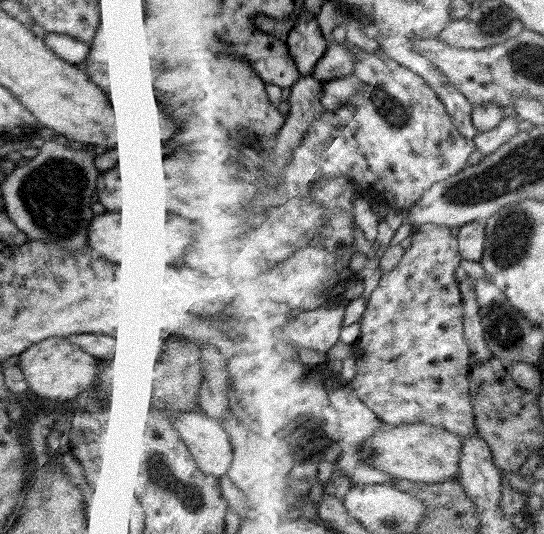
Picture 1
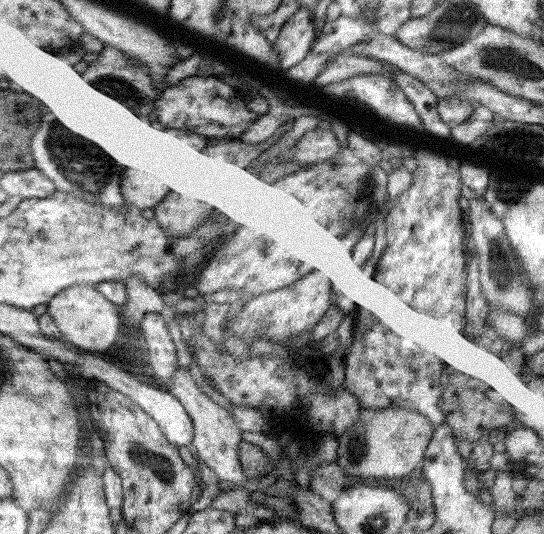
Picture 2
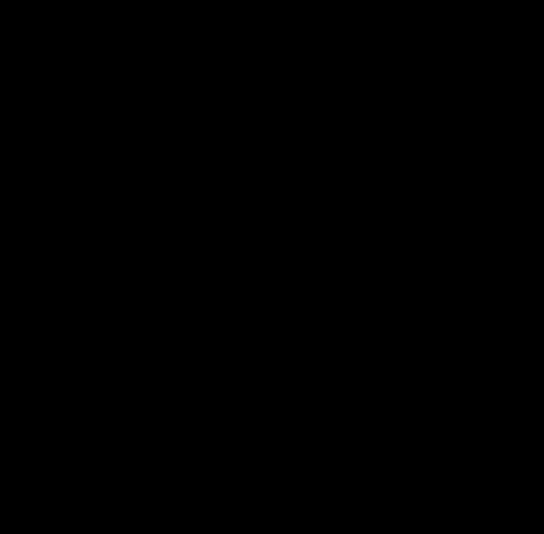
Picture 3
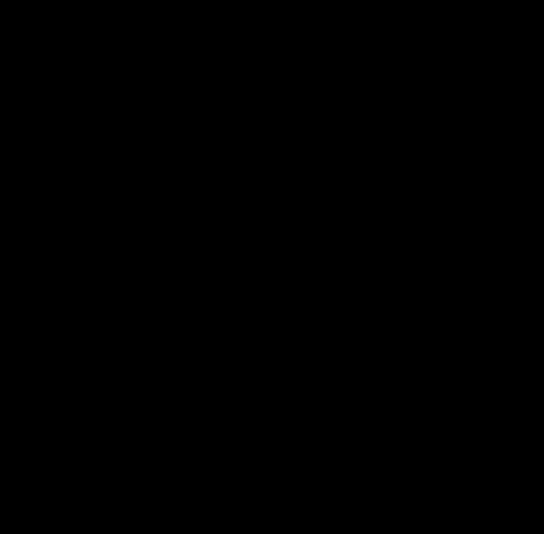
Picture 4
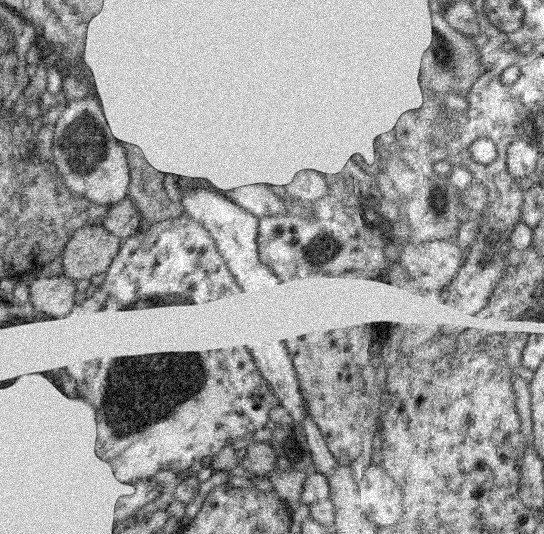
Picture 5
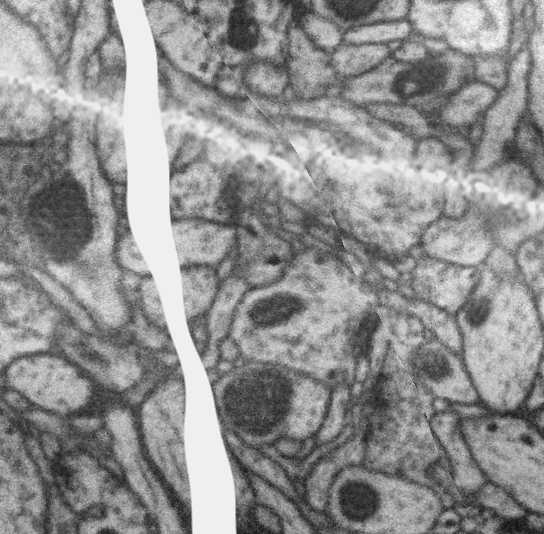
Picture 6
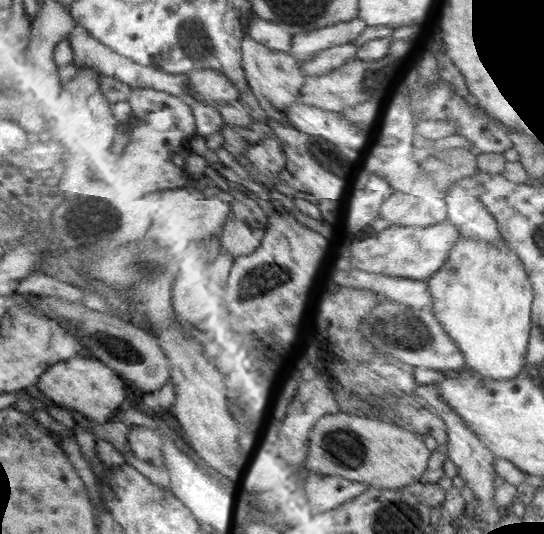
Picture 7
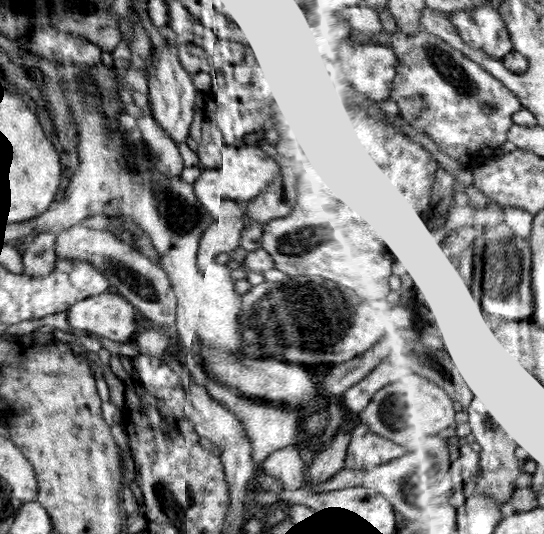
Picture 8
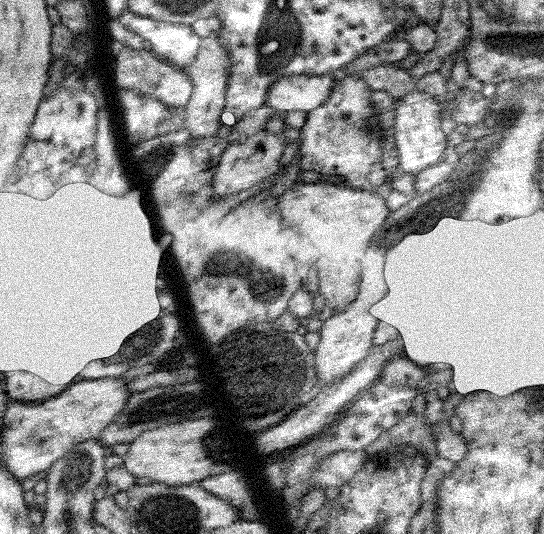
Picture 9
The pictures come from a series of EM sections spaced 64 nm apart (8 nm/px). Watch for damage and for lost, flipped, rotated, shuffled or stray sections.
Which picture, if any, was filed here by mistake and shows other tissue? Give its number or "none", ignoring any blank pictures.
5

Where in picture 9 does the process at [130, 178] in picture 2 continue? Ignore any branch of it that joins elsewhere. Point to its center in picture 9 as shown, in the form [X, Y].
[344, 219]

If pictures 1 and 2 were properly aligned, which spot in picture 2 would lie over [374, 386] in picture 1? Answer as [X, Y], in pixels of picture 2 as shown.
[368, 366]

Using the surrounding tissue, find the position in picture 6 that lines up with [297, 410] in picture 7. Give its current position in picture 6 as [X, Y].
[328, 458]

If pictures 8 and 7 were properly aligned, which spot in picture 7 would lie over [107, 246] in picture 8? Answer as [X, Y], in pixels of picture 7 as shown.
[61, 307]

